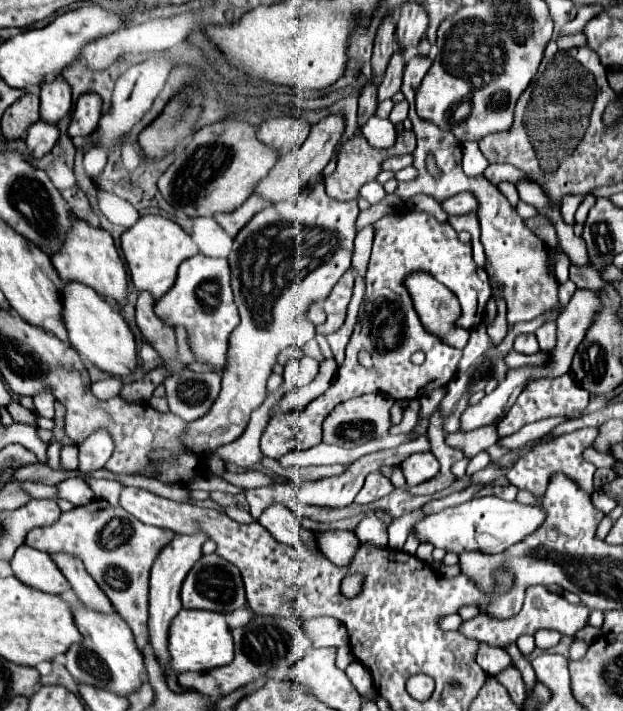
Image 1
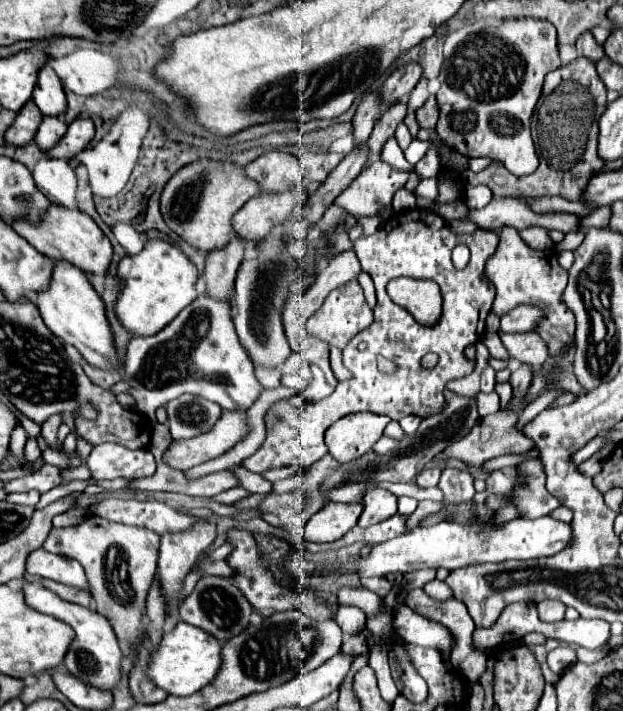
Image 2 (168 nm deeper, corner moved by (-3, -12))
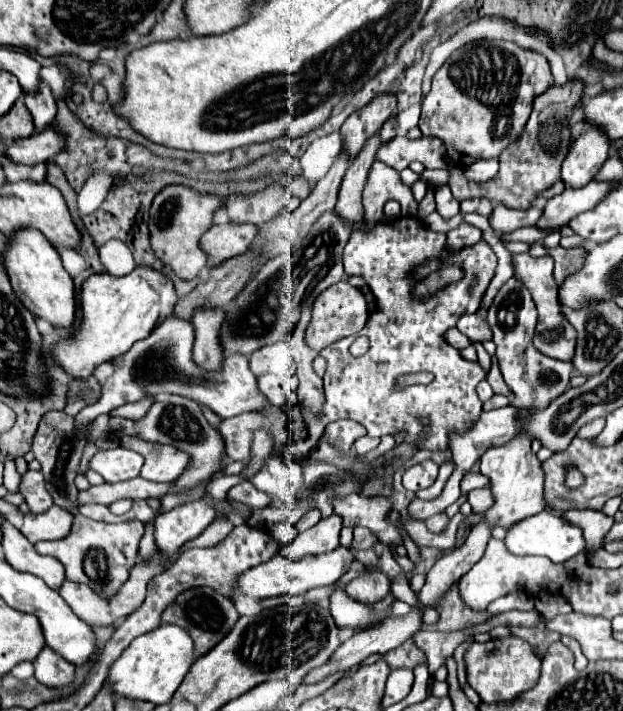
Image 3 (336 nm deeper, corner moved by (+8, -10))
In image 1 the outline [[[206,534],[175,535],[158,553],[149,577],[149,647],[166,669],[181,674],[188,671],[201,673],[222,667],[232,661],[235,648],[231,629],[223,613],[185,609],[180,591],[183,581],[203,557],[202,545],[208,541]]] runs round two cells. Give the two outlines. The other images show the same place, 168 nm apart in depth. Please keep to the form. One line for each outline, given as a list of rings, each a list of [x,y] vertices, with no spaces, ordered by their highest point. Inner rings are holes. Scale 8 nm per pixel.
[[[182,534],[175,535],[166,547],[158,553],[154,564],[152,564],[149,577],[149,647],[154,650],[156,658],[166,665],[169,660],[168,654],[168,629],[170,622],[181,609],[183,609],[180,591],[183,581],[194,567],[195,563],[203,557],[202,545],[208,541],[209,535],[206,534]]]
[[[185,608],[170,622],[167,649],[169,660],[165,667],[177,674],[188,671],[201,673],[225,666],[232,661],[235,653],[231,629],[223,613]]]

